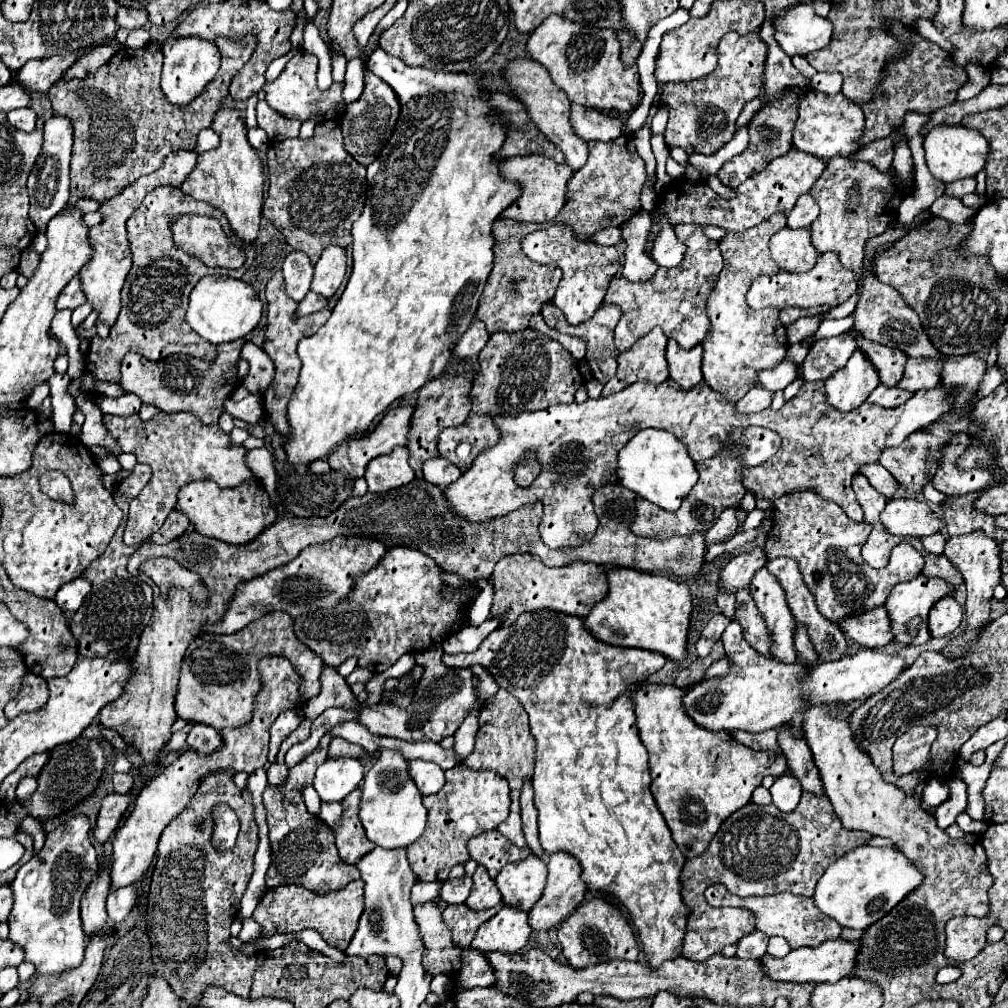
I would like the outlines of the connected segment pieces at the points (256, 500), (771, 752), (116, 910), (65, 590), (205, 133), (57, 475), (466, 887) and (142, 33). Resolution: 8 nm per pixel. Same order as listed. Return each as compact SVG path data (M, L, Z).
M256 479L234 489L220 489L214 481L192 481L178 493L178 509L186 511L196 531L230 545L246 545L276 521L276 509Z
M772 729L772 731L764 731L764 733L756 733L756 735L748 735L748 733L740 733L738 731L732 737L738 743L742 743L742 745L754 749L754 751L766 751L770 759L776 759L782 753L782 749L780 749L780 745L776 741L776 735L778 735L778 731Z
M122 887L120 891L112 891L108 895L108 901L106 901L106 909L108 909L108 917L112 923L120 923L130 911L132 907L136 905L136 887Z
M80 577L80 579L74 579L72 583L66 583L64 587L60 587L60 591L56 593L54 601L58 603L58 607L62 611L76 613L90 589L92 589L92 585L84 577Z
M202 129L202 131L198 133L198 139L196 139L196 147L194 147L194 151L196 151L196 153L204 153L204 151L214 149L218 143L220 143L220 137L218 137L212 129Z
M59 470L46 472L39 480L39 486L43 493L53 500L73 503L74 493L71 484Z
M464 875L460 879L450 879L440 889L440 899L448 905L460 905L466 901L472 887L472 877Z
M136 29L136 31L132 31L130 35L128 35L128 39L126 39L126 47L130 47L130 49L142 49L142 47L146 47L150 43L150 33L146 31L146 29Z

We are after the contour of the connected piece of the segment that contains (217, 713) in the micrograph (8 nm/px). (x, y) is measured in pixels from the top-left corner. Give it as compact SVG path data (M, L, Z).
M272 611L266 617L252 621L248 627L244 627L244 631L232 635L198 635L190 643L184 655L176 695L178 717L192 723L210 725L218 731L250 723L254 697L260 691L258 661L270 655L282 655L290 659L294 669L302 677L298 699L300 705L320 693L320 673L324 669L324 661L298 641L292 629L292 617L288 613Z

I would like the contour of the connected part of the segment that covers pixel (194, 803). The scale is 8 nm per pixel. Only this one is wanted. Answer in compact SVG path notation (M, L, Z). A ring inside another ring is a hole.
M212 771L208 773L202 781L186 809L168 823L166 831L160 837L158 843L158 859L154 865L152 873L152 883L150 883L150 893L148 893L148 911L146 911L146 921L148 921L148 937L152 941L152 959L156 965L156 971L170 983L174 993L192 1003L200 1003L200 995L204 993L206 987L224 987L226 991L248 999L254 971L258 967L256 955L244 955L240 949L228 947L228 937L230 937L230 925L240 909L240 899L248 887L248 881L254 871L254 853L258 847L258 825L254 821L254 805L252 805L252 795L248 789L238 789L232 781L232 771ZM218 803L230 805L238 819L240 819L240 831L236 839L236 845L230 851L218 851L212 847L210 835L212 835L212 809Z

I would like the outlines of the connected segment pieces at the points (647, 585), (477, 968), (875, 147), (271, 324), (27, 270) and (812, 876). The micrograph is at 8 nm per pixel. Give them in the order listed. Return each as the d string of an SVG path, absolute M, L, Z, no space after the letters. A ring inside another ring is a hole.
M614 569L606 573L608 577L608 595L600 603L594 605L588 617L584 617L586 627L598 641L618 645L618 647L638 647L654 653L662 653L666 659L684 661L686 659L686 643L692 615L692 597L686 583L676 583L670 577L658 577L634 569Z
M462 949L462 967L460 973L456 973L456 977L460 979L462 987L480 987L480 985L492 985L494 979L494 969L490 967L488 959L484 955L480 955L478 951Z
M884 137L884 139L878 139L878 141L872 141L872 143L864 145L856 153L856 159L872 163L878 171L890 171L892 159L894 159L894 139Z
M274 275L268 285L266 285L266 299L268 299L268 325L266 325L266 333L264 333L264 345L262 349L268 353L268 357L272 359L274 367L276 367L276 373L274 373L274 379L270 383L270 387L262 393L262 403L264 403L264 411L266 415L270 417L274 429L288 437L290 433L290 425L288 425L288 419L286 419L286 407L288 407L288 401L290 401L290 395L294 391L294 385L298 381L298 373L300 373L300 359L298 359L298 353L296 353L296 345L302 337L310 337L314 335L324 323L326 319L330 317L330 309L322 309L318 313L312 313L310 317L296 317L296 307L298 303L288 299L286 295L286 289L284 289L284 279L282 275Z
M24 249L24 251L22 251L22 261L20 261L18 273L22 273L24 277L30 277L32 271L36 269L38 259L40 259L40 255L38 255L34 249Z
M808 791L802 793L800 805L792 813L782 813L774 805L760 807L760 805L754 805L754 803L748 803L740 811L732 813L730 819L726 819L722 823L722 827L716 833L716 837L712 839L708 851L704 855L696 857L696 859L690 859L682 869L682 875L680 875L682 891L680 891L680 895L682 895L682 901L690 909L688 925L686 925L686 933L684 933L684 943L682 943L682 957L686 957L690 961L704 961L710 955L720 953L724 945L732 945L738 939L742 939L744 935L748 935L750 931L754 931L750 911L728 909L728 907L720 907L720 909L710 907L704 899L706 887L710 887L714 883L722 883L730 893L736 893L736 895L774 895L774 893L790 891L790 893L796 893L796 895L812 897L816 883L824 875L828 865L832 865L836 859L846 855L850 849L866 845L870 839L872 839L872 835L844 829L840 819L836 819L836 813L832 811L830 801L824 795L818 797L818 795L808 793Z

